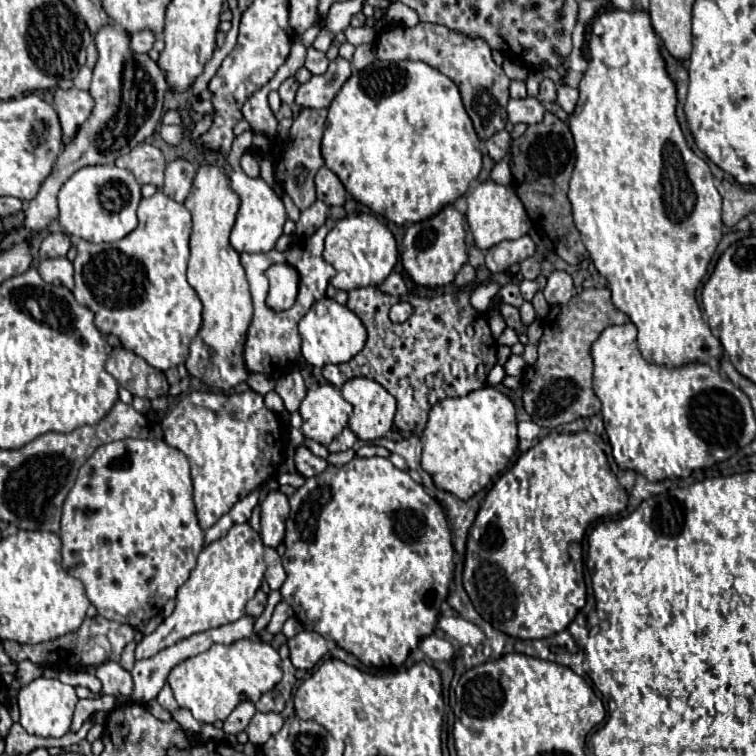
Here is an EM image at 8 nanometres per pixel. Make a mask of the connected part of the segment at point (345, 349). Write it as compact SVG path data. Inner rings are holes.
M323 297L321 301L317 301L311 311L299 321L299 333L301 333L301 349L303 349L303 357L309 365L315 367L323 367L327 363L347 363L349 359L353 359L365 345L367 339L367 331L363 329L363 323L359 321L359 317L355 317L355 313L351 313L345 305L339 305L335 299L327 299ZM317 307L323 307L325 311L317 311Z

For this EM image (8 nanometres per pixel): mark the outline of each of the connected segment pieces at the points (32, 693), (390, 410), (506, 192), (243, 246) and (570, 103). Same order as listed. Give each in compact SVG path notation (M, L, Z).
M39 677L39 679L31 681L27 687L23 687L19 693L19 711L21 711L19 723L31 735L63 737L71 727L71 719L73 719L77 701L79 701L79 697L71 685L63 685L59 679Z
M353 377L341 387L341 395L353 405L349 429L363 443L385 437L393 425L395 397L391 397L377 381Z
M485 181L467 193L467 223L477 249L491 249L505 239L519 239L531 229L531 221L523 209L523 203L515 197L515 191L493 181Z
M253 131L243 133L241 137L235 139L233 149L227 157L227 163L231 167L229 173L229 187L239 195L239 211L237 211L237 219L235 219L235 227L231 231L231 247L237 253L263 253L263 251L271 251L275 247L275 241L281 237L283 233L283 223L287 221L285 215L285 207L283 201L277 197L277 193L259 177L259 179L251 179L243 173L241 165L239 165L239 155L237 151L245 151L243 147L249 147L253 139Z
M557 85L557 103L563 107L563 111L567 115L573 113L573 109L577 105L577 99L579 99L577 89L573 89L569 85Z

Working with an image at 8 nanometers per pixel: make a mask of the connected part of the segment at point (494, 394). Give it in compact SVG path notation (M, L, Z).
M489 385L465 397L437 401L431 407L421 443L421 467L433 477L435 485L459 499L471 499L509 467L517 451L516 408L501 391Z

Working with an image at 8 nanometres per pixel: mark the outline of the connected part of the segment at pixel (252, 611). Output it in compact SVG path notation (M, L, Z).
M261 591L257 593L257 597L253 597L249 603L247 603L247 615L253 615L253 617L259 617L265 609L265 599L261 599Z

